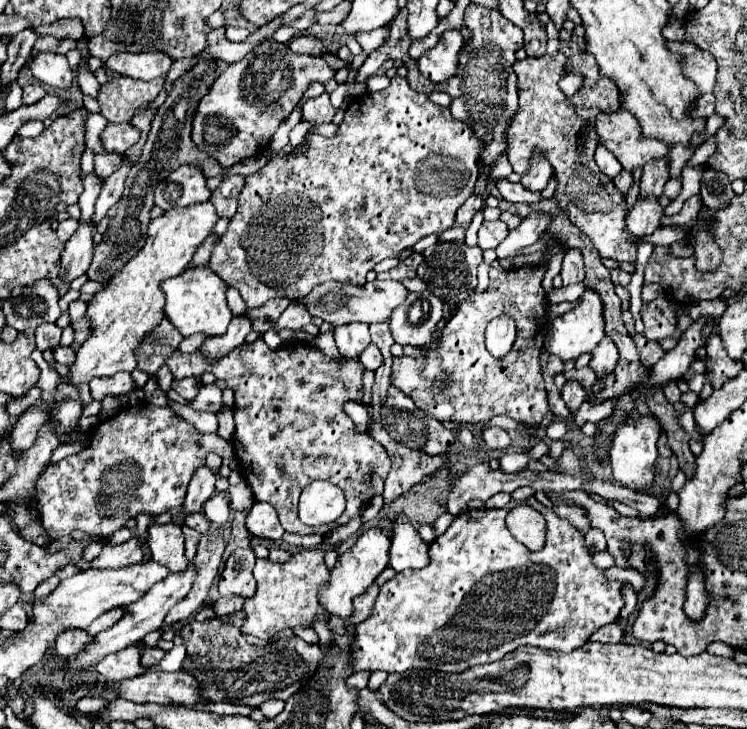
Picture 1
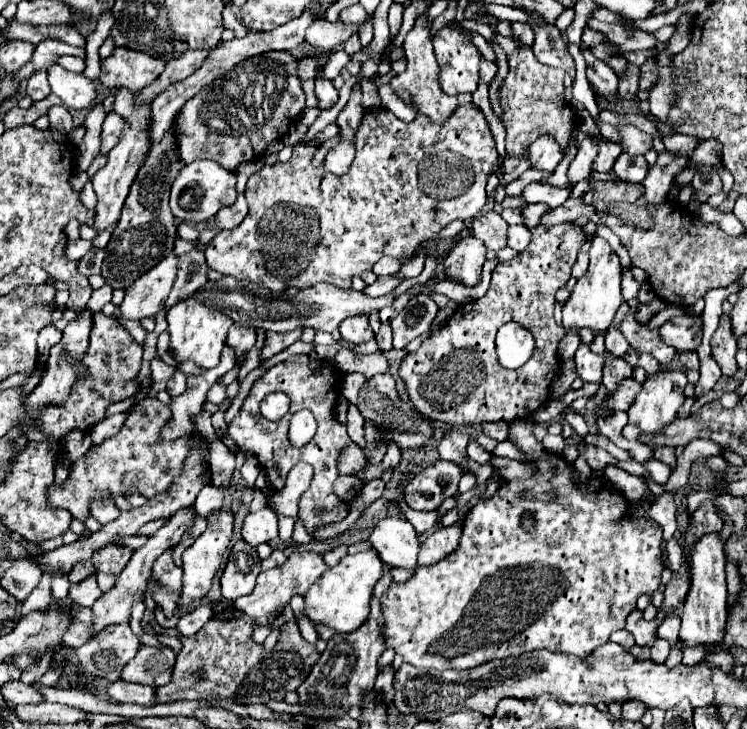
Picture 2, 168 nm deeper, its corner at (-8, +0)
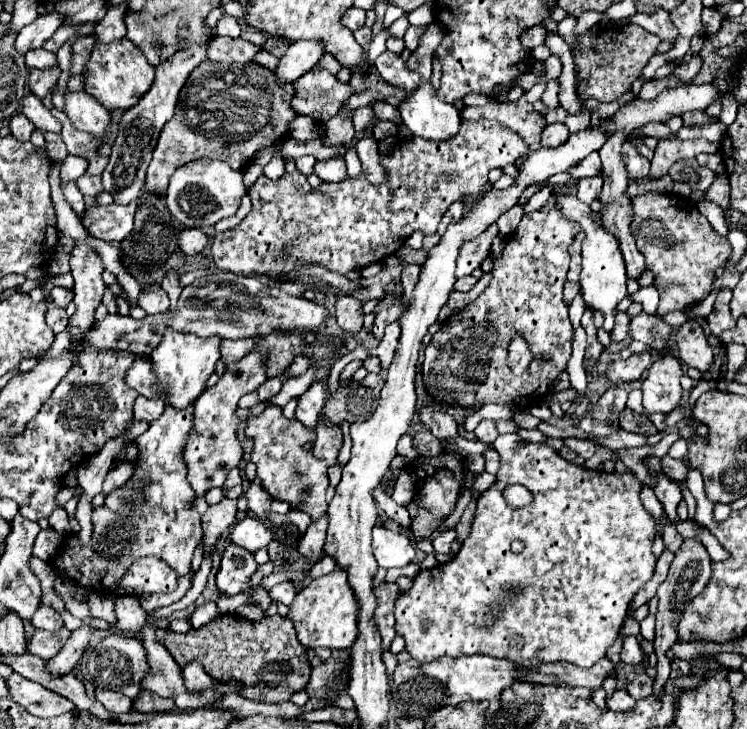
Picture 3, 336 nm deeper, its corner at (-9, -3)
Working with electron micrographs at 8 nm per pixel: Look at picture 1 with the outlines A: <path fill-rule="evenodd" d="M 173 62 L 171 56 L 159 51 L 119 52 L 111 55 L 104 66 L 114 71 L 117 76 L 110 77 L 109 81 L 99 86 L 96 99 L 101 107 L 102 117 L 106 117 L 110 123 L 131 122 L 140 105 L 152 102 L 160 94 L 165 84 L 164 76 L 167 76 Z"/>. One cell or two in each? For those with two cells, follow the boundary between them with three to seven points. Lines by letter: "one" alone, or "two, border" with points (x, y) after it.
A: two, border (117, 74), (120, 73), (141, 80), (163, 77)

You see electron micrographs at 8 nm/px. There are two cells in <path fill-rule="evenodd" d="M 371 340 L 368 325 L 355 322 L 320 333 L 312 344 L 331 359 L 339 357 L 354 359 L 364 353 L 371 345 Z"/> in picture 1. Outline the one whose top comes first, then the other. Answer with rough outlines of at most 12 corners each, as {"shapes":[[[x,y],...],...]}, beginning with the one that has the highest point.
{"shapes":[[[368,325],[334,327],[341,358],[359,358],[372,342]],[[333,327],[320,333],[312,344],[325,356],[338,359]]]}

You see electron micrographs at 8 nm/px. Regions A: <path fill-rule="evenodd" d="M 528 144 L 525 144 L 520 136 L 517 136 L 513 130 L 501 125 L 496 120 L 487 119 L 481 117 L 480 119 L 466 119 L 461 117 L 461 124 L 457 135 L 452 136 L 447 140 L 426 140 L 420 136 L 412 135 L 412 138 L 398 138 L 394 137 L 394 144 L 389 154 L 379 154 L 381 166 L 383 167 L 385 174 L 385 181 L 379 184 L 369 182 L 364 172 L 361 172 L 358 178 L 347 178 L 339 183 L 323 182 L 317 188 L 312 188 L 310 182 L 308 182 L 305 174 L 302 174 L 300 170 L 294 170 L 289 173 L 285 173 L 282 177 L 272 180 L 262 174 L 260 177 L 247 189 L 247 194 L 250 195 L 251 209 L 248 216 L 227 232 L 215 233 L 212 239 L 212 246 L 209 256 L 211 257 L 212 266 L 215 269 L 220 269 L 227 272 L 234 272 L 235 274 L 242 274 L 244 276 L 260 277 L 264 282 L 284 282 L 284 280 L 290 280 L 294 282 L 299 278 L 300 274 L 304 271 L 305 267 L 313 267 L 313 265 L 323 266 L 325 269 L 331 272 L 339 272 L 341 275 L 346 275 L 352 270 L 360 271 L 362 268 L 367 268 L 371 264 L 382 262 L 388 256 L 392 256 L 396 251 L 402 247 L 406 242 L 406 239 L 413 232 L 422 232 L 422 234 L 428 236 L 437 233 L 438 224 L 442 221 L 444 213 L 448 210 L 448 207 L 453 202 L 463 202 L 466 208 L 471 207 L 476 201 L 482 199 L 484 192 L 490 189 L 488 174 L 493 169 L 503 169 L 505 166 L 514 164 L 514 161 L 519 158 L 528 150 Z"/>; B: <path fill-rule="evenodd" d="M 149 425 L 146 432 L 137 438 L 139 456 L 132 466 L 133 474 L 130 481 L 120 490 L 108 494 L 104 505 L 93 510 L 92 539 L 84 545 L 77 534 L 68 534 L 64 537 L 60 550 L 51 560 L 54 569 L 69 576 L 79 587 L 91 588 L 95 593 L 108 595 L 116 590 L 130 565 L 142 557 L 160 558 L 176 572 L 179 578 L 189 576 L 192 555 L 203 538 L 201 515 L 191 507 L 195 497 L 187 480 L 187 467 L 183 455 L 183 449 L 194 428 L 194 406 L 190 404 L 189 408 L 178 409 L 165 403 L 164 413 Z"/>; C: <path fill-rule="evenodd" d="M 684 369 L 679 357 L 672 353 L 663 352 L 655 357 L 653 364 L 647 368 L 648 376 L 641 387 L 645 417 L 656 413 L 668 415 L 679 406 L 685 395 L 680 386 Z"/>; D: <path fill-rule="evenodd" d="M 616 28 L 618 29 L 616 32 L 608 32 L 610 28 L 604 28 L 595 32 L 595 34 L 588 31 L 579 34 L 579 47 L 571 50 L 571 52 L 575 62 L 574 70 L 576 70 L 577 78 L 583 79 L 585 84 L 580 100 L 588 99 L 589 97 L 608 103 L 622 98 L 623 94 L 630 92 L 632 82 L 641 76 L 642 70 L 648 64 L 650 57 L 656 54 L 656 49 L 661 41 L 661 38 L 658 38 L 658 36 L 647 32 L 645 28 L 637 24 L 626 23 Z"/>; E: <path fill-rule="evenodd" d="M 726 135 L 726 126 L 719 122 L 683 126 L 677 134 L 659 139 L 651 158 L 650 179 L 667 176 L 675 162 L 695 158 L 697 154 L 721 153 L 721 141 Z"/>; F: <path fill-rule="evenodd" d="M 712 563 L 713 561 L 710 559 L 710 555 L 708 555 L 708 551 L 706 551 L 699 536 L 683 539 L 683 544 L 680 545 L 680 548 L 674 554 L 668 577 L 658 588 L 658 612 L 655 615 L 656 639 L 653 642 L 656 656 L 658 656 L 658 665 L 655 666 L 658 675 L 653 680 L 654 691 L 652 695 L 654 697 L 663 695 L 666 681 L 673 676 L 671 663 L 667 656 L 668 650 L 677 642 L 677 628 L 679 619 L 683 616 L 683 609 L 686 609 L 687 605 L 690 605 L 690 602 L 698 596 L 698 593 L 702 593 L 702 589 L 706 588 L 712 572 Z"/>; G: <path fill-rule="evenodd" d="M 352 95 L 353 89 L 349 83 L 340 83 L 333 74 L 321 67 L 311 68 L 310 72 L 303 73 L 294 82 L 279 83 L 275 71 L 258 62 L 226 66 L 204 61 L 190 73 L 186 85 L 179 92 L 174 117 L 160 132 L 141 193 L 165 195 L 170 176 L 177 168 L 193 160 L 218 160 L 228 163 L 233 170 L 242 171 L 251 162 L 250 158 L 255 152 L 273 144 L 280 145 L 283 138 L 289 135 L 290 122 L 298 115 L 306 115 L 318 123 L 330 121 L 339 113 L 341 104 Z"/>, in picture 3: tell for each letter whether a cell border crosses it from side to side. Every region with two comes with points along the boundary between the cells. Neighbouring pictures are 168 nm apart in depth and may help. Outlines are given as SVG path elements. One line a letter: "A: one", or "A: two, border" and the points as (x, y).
A: one
B: one
C: one
D: one
E: two, border (675, 134), (678, 138), (682, 139), (704, 138), (720, 143)
F: one
G: two, border (293, 82), (294, 95), (290, 101), (290, 106), (299, 114)

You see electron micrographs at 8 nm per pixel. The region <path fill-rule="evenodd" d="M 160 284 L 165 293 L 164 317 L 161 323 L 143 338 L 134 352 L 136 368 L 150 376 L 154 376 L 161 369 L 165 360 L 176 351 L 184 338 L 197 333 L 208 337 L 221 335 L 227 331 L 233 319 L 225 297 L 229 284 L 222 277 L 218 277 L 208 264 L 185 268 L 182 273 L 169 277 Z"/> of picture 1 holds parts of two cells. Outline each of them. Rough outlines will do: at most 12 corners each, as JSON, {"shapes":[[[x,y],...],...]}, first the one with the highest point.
{"shapes":[[[206,264],[160,284],[183,338],[227,331],[229,284]],[[167,316],[134,352],[154,376],[183,339]]]}

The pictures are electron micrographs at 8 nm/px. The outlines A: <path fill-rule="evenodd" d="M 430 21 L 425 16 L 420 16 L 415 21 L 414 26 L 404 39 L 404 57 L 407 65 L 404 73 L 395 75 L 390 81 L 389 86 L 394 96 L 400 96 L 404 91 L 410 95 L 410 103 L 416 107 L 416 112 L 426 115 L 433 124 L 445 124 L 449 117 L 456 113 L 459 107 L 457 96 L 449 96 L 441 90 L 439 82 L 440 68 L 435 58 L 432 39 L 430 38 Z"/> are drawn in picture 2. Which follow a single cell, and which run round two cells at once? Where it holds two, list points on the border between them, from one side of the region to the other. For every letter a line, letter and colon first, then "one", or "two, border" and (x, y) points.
A: one

